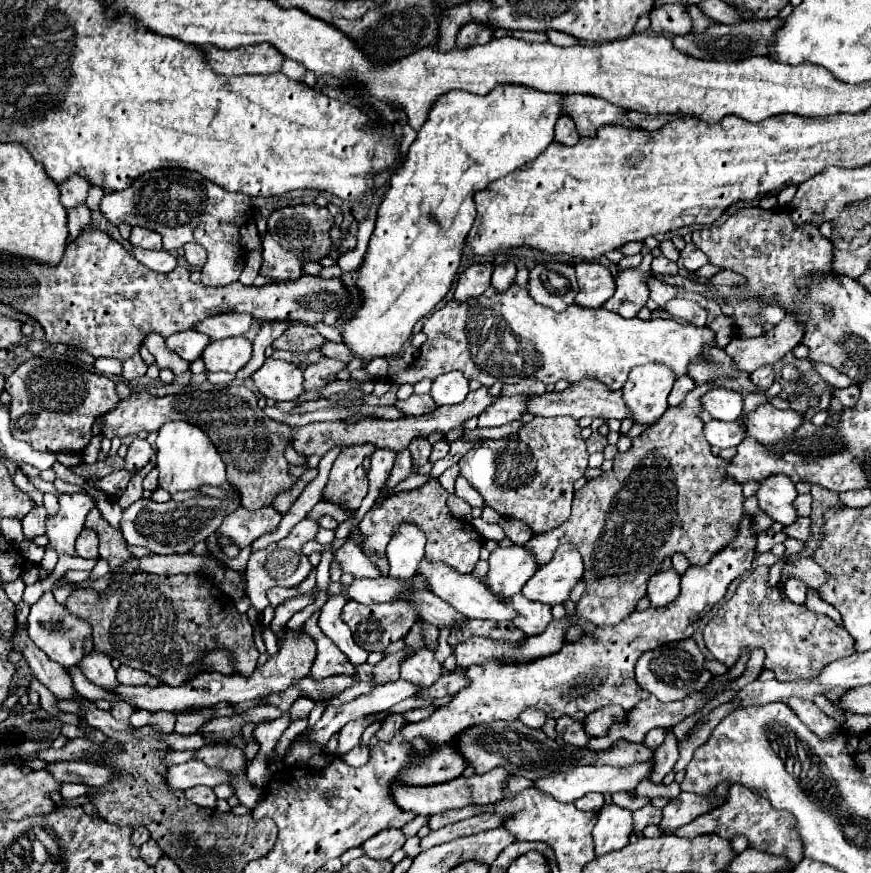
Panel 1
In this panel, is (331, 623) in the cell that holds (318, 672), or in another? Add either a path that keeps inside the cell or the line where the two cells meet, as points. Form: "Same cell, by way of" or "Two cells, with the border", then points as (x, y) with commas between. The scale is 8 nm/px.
Two cells, with the border (319, 612), (319, 628), (323, 630), (325, 636), (328, 636), (337, 644), (355, 667)

